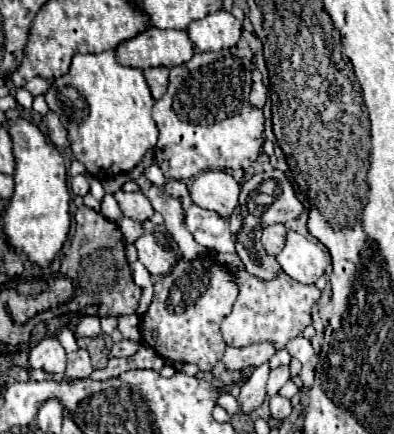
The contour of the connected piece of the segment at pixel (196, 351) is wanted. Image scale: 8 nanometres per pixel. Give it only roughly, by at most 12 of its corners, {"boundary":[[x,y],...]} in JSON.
{"boundary":[[210,256],[154,284],[142,342],[210,372],[238,286]]}

